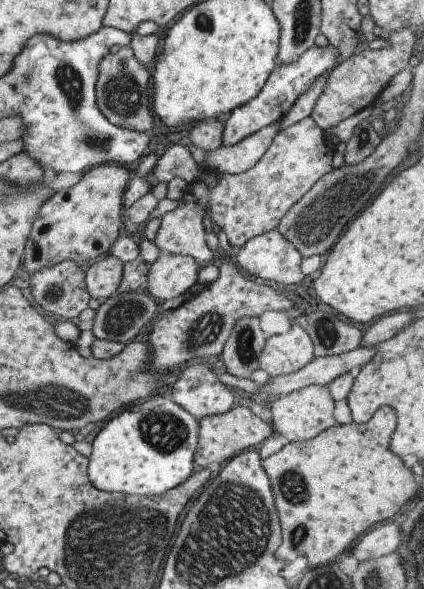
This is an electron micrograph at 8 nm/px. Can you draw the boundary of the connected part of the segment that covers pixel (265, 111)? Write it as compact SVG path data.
M315 45L308 49L294 64L281 66L277 64L275 69L268 75L259 93L247 103L240 105L230 111L229 118L222 129L222 145L230 146L240 142L250 133L268 126L276 119L283 118L290 110L291 104L297 96L304 94L305 89L312 86L312 83L321 76L328 77L330 71L340 62L336 59L336 50L327 45L325 48L318 48Z

